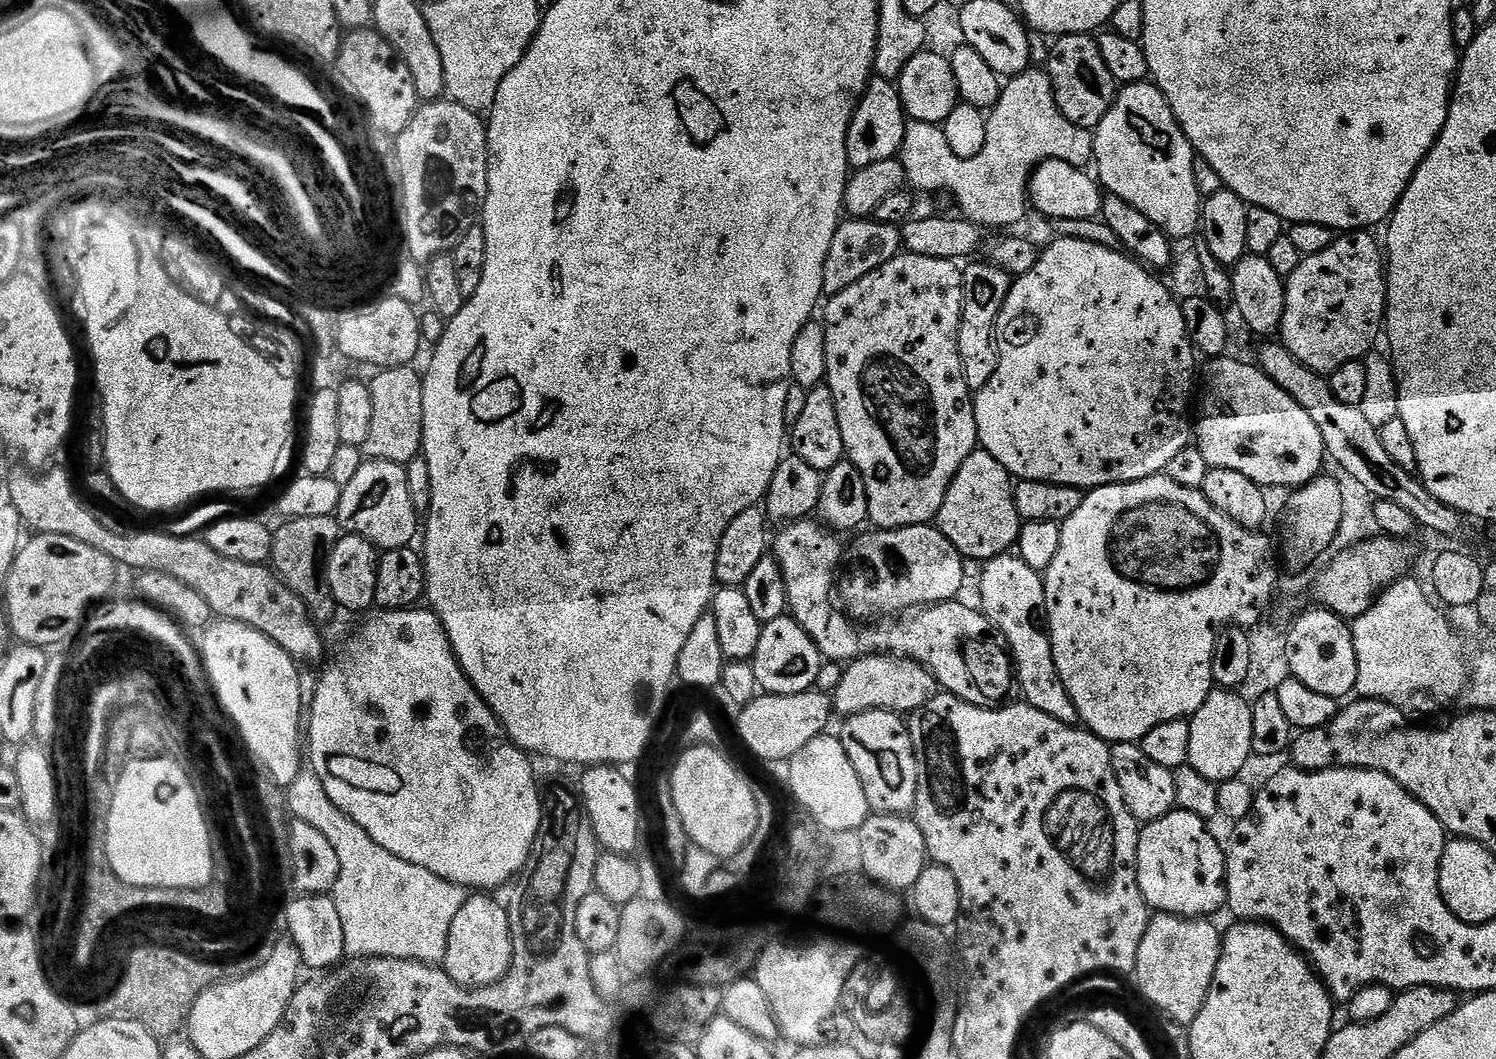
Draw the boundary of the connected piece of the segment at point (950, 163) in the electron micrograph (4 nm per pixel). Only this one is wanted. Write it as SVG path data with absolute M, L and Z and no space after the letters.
M1029 67L1027 72L1020 72L1017 76L1011 77L1003 85L1000 93L1000 100L987 113L988 125L986 126L986 146L982 146L982 151L979 154L974 154L974 158L958 158L958 154L954 154L954 150L950 150L950 142L946 142L946 134L943 127L930 122L918 122L913 120L906 126L906 134L904 141L900 147L899 161L904 167L904 179L917 193L920 192L949 192L956 199L956 204L960 207L959 215L966 220L973 220L975 224L979 224L985 230L991 228L1004 228L1000 230L1008 230L1011 224L1020 224L1024 220L1024 215L1030 212L1030 197L1028 194L1028 181L1032 179L1032 174L1035 172L1038 165L1047 160L1061 160L1062 162L1070 162L1070 166L1075 168L1087 169L1093 163L1092 142L1094 139L1093 133L1082 126L1074 126L1074 122L1070 122L1070 118L1066 118L1066 114L1062 114L1062 110L1058 106L1058 102L1054 98L1054 90L1052 89L1052 79L1048 76L1047 71L1043 67Z

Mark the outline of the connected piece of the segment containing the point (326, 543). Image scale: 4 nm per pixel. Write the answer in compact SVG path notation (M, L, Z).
M335 516L322 518L294 518L285 519L284 525L272 533L272 558L271 567L277 576L284 581L284 585L302 602L306 602L308 614L317 625L325 626L338 615L336 599L328 588L328 556L340 540L342 529L340 521Z

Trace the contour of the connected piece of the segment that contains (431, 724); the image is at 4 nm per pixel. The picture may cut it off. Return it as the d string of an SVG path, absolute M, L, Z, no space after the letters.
M417 606L403 608L400 612L380 610L375 614L377 616L369 615L369 620L345 642L344 649L325 666L316 684L312 713L306 716L306 756L312 759L309 760L310 767L318 778L322 778L330 802L354 818L382 850L390 850L390 854L402 858L402 862L414 862L414 866L422 866L422 870L430 870L430 874L438 874L438 878L446 878L446 882L460 884L466 890L492 890L488 888L500 888L507 880L515 881L530 858L544 813L542 792L536 789L538 779L532 773L529 753L505 734L500 719L492 713L490 706L486 706L470 678L466 678L435 612Z

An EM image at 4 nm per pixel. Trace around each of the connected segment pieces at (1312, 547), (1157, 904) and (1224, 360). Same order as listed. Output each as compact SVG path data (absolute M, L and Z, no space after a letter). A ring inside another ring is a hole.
M1335 475L1320 476L1317 480L1310 481L1305 488L1293 491L1284 506L1284 512L1278 519L1280 526L1278 556L1283 567L1285 569L1288 567L1287 571L1292 574L1307 573L1320 554L1333 545L1340 519L1342 519L1341 493Z
M1173 810L1141 827L1136 877L1149 909L1160 914L1200 918L1225 907L1224 850L1207 826L1198 814Z
M1231 356L1215 357L1211 359L1207 364L1209 364L1205 370L1203 367L1202 376L1204 372L1204 380L1202 382L1202 392L1198 394L1198 404L1200 400L1200 412L1198 418L1196 417L1196 425L1194 428L1194 444L1202 453L1202 457L1206 460L1206 464L1209 469L1226 469L1235 470L1240 474L1245 474L1246 478L1250 478L1255 484L1260 487L1277 487L1277 488L1294 488L1294 486L1300 486L1302 484L1308 483L1310 480L1314 479L1322 464L1326 462L1326 453L1324 451L1324 443L1322 442L1322 434L1318 431L1318 426L1315 425L1310 419L1310 414L1307 414L1306 410L1302 409L1294 398L1283 391L1276 383L1272 382L1270 378L1266 378L1266 374L1261 371L1261 369L1254 365L1253 363L1246 363Z

